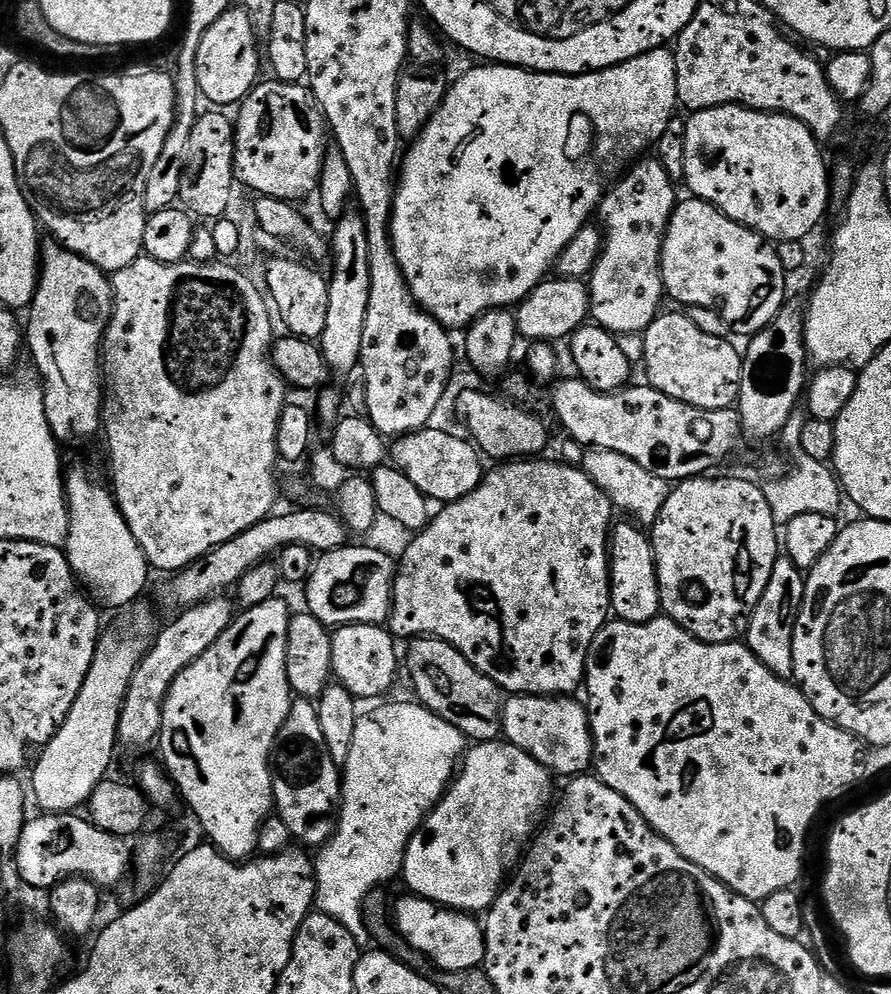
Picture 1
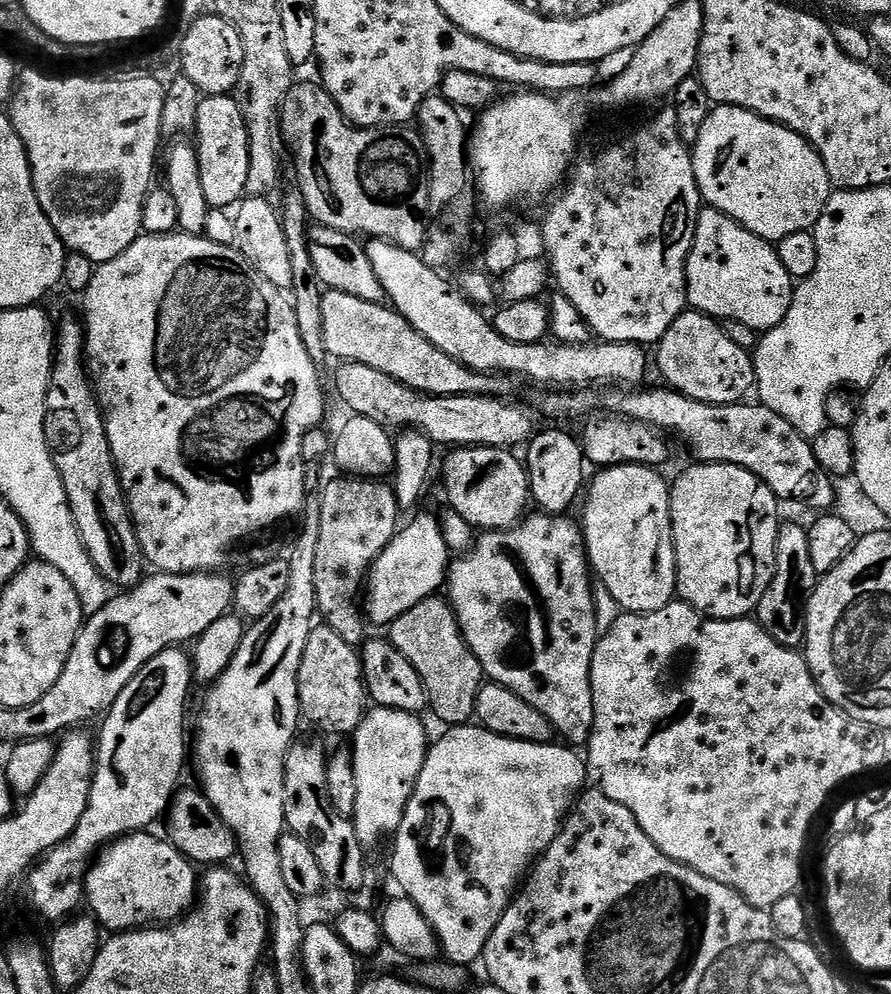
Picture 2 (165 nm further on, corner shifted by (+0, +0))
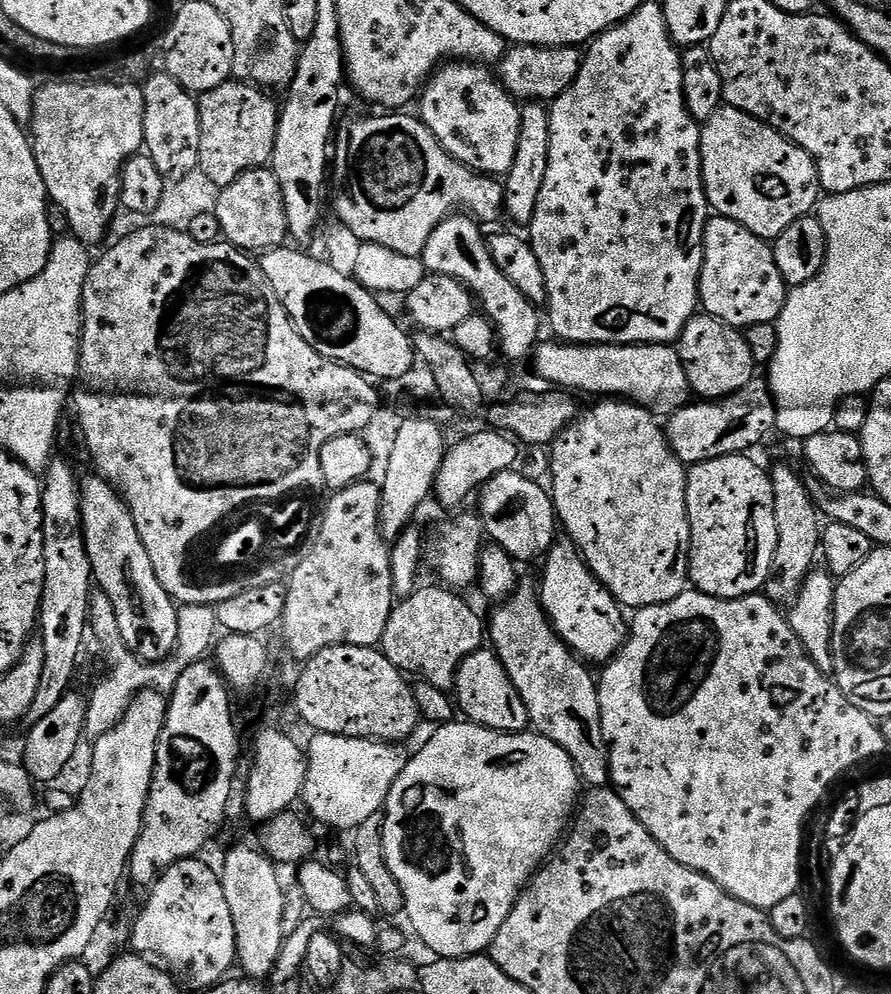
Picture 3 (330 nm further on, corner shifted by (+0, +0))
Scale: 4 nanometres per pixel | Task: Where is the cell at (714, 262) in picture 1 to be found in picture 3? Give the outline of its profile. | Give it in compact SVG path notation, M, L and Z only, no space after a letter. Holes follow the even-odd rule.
M713 215L709 219L704 228L704 261L700 271L700 304L707 315L741 330L758 322L775 324L782 314L789 291L789 285L785 284L778 270L778 262L774 262L772 244L769 241L754 235L750 230L746 230L746 226L725 216Z

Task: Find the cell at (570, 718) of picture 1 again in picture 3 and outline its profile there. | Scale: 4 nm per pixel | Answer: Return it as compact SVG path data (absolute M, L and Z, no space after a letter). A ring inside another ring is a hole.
M481 650L470 654L462 662L462 666L456 672L456 687L454 700L461 713L465 712L467 719L474 724L480 724L495 732L527 732L530 728L526 702L522 702L520 691L509 680L506 670L502 666L499 656L491 650Z

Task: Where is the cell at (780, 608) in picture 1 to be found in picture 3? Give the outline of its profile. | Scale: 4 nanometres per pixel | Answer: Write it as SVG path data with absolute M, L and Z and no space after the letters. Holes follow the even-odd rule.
M776 464L770 468L774 490L774 522L778 526L778 546L774 550L774 562L770 562L770 574L762 589L777 606L791 605L802 590L808 575L818 564L822 516L808 492L805 477L800 477L788 464Z

